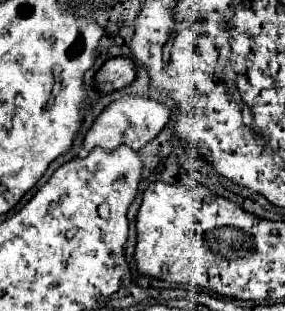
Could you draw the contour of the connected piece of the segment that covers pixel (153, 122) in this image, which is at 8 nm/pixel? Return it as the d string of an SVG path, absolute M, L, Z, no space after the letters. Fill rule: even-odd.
M121 95L121 99L113 101L93 123L93 127L87 131L83 147L79 151L79 157L87 157L95 147L103 147L105 151L113 151L119 145L129 145L131 149L141 149L149 141L153 141L159 131L167 125L171 119L171 109L157 99L151 97L139 97L139 95Z

